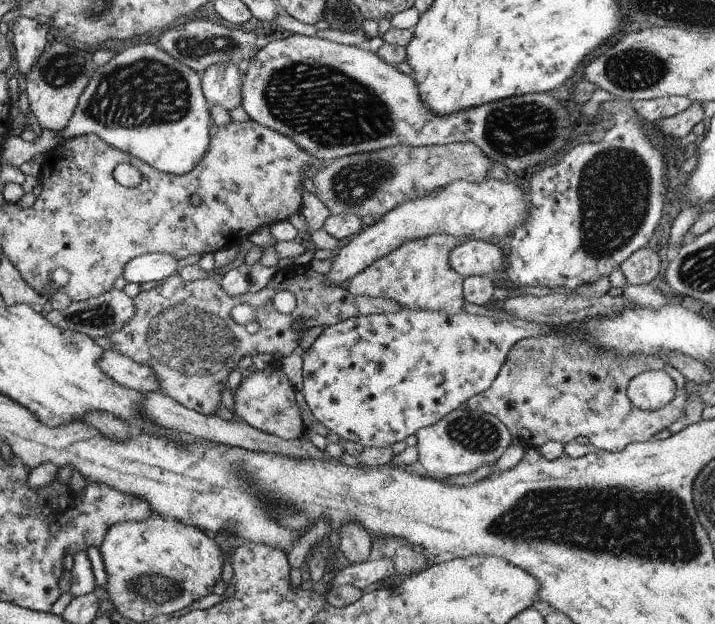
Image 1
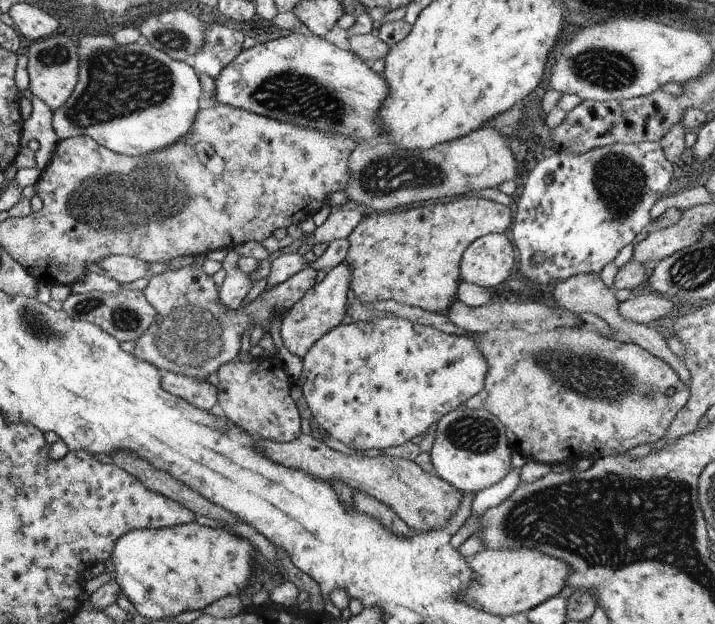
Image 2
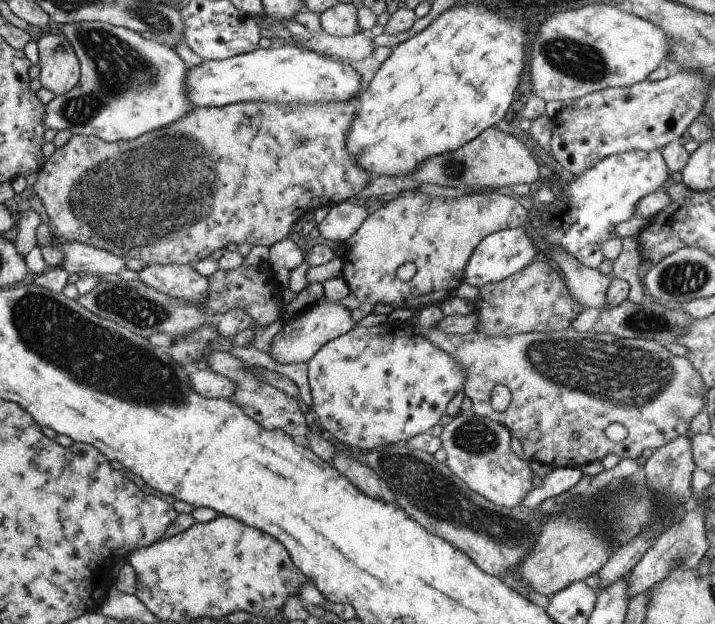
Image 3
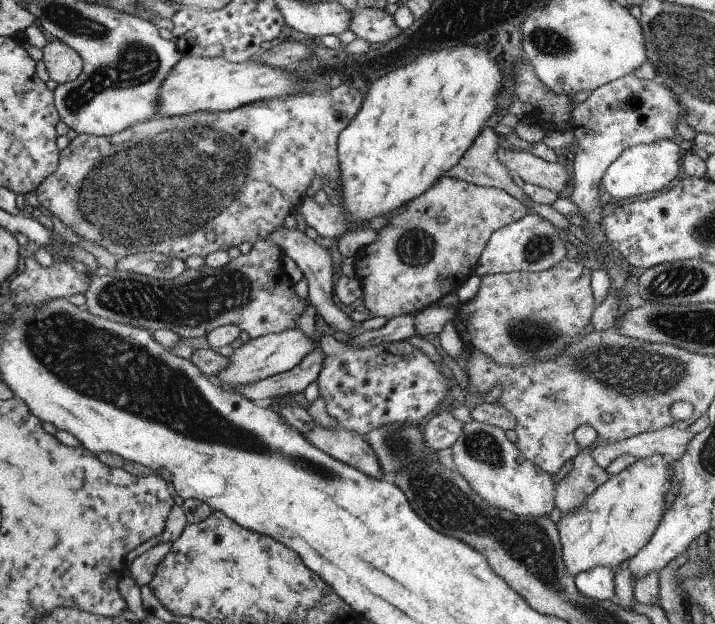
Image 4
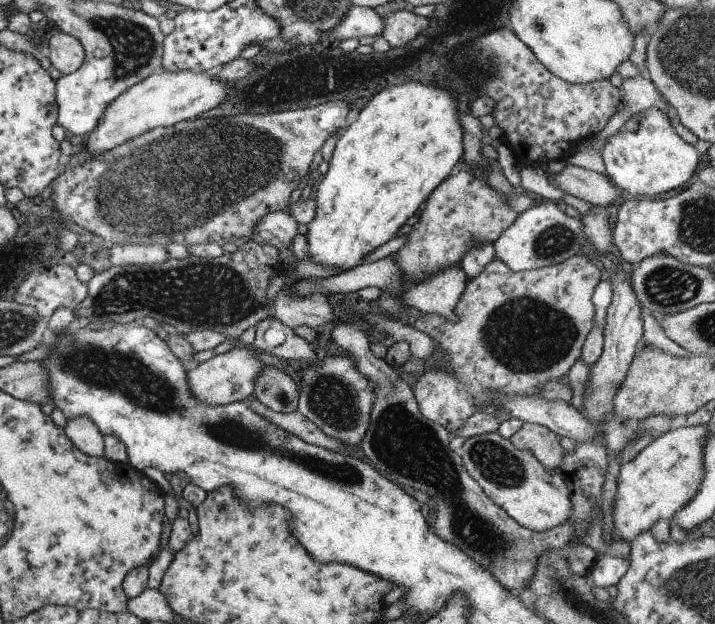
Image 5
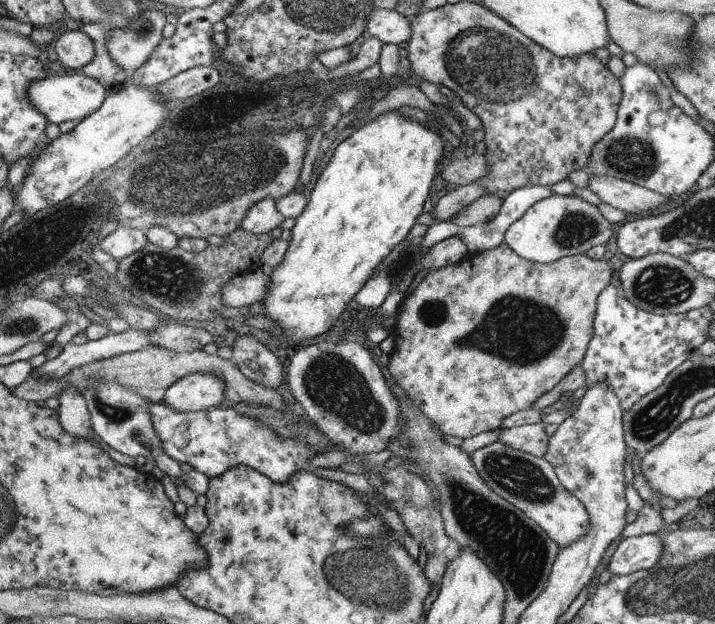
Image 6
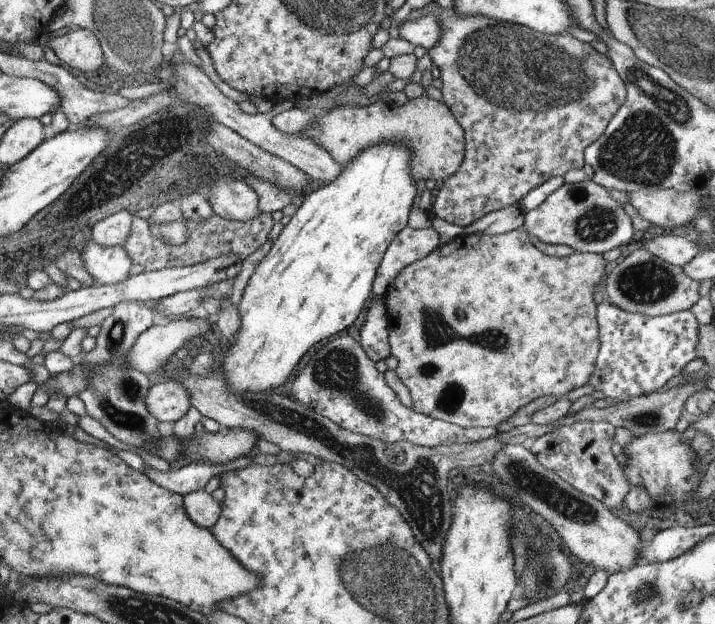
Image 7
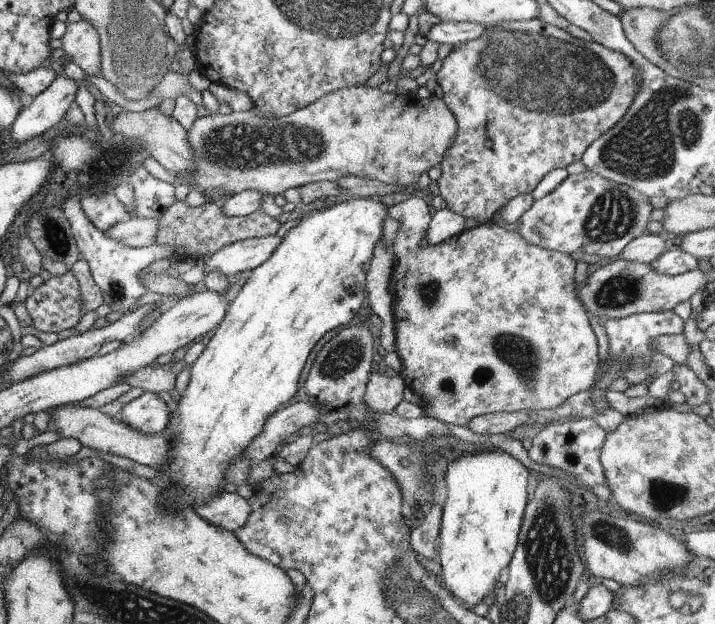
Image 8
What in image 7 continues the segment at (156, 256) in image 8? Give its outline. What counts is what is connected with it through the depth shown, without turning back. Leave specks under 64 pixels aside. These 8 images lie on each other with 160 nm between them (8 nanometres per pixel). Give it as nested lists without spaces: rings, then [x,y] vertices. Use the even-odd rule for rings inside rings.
[[[87,239],[80,250],[80,259],[95,286],[122,283],[129,275],[131,259],[122,245],[103,246]],[[123,299],[116,302],[99,324],[95,347],[79,357],[79,364],[86,368],[88,384],[78,394],[86,413],[99,422],[109,434],[122,443],[140,448],[145,440],[158,437],[159,428],[153,416],[144,407],[144,396],[154,379],[122,364],[122,358],[146,328],[155,322],[153,313],[143,302]]]

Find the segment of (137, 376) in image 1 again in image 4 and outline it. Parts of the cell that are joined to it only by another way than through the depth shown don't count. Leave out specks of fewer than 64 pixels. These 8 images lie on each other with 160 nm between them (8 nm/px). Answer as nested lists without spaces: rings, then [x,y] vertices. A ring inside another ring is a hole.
[[[319,345],[302,356],[302,359],[293,368],[288,371],[264,378],[261,381],[250,383],[249,385],[241,385],[231,389],[232,392],[239,393],[241,396],[256,401],[275,395],[291,395],[299,393],[313,382],[319,374],[324,363],[323,351]]]

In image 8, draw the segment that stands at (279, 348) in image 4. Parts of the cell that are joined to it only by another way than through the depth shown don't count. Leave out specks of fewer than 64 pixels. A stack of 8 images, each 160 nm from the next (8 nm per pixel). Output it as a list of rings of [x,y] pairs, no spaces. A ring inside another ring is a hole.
[[[143,391],[143,394],[121,408],[120,422],[141,434],[163,432],[168,426],[171,413],[162,398],[162,394]]]

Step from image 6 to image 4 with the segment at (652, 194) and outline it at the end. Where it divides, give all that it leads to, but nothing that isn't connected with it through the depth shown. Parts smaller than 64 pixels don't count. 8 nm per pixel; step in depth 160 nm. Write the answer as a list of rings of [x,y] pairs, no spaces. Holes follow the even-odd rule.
[[[499,146],[496,149],[498,159],[511,176],[520,176],[523,182],[548,188],[556,193],[568,188],[571,168],[567,158],[561,157],[559,161],[552,163],[535,157],[529,151],[508,152]]]

